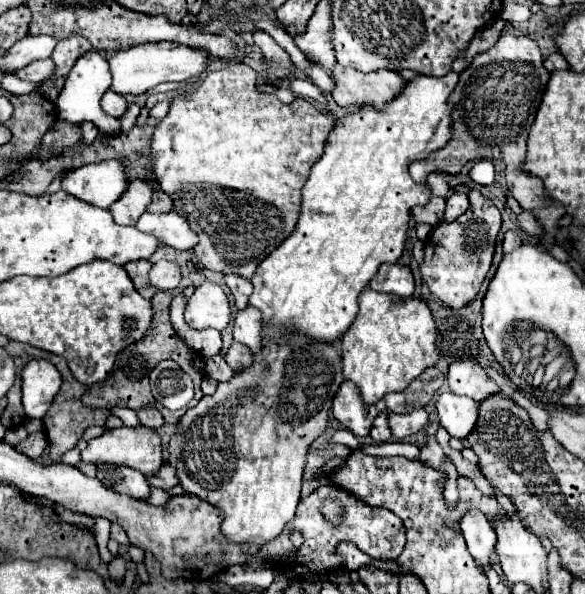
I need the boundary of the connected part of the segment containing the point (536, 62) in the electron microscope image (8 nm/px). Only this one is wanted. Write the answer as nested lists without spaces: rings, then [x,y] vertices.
[[[504,31],[498,39],[498,43],[486,51],[476,55],[474,63],[460,73],[460,83],[456,85],[456,89],[450,95],[450,103],[454,107],[452,111],[452,139],[450,143],[440,149],[438,153],[434,153],[428,161],[415,161],[410,164],[409,173],[414,177],[414,181],[424,181],[432,171],[448,171],[450,175],[460,173],[462,165],[466,165],[466,161],[478,161],[478,159],[502,159],[506,163],[506,181],[508,187],[514,195],[514,199],[520,203],[520,207],[524,211],[534,213],[534,217],[538,219],[538,223],[544,227],[542,233],[542,245],[550,247],[556,245],[556,233],[558,233],[558,221],[564,217],[564,207],[556,201],[550,199],[550,195],[546,193],[542,179],[538,177],[530,177],[526,173],[520,171],[520,165],[526,157],[526,139],[528,139],[528,129],[532,127],[532,121],[536,117],[536,109],[540,105],[542,93],[544,93],[544,85],[546,85],[546,69],[542,65],[542,53],[536,45],[536,41],[532,41],[526,35],[516,35],[516,31]]]

